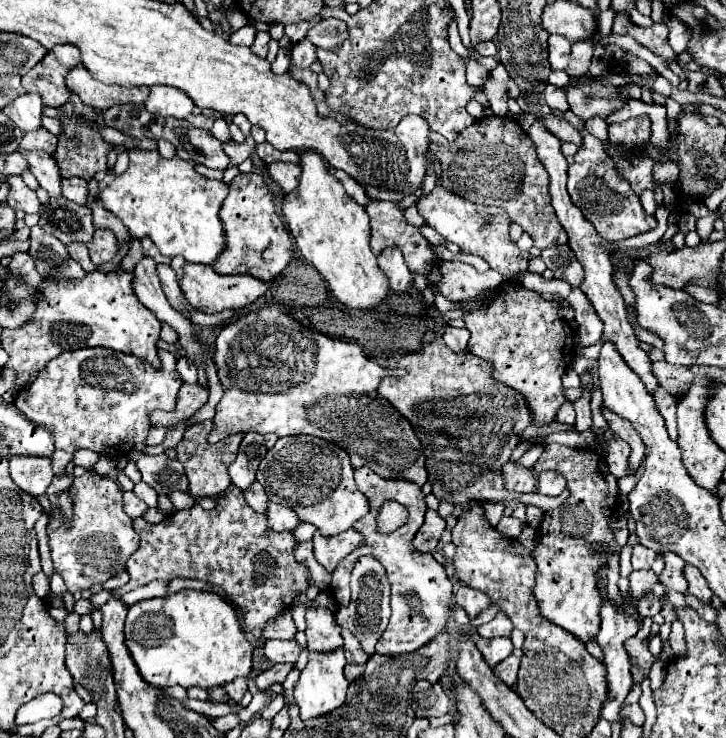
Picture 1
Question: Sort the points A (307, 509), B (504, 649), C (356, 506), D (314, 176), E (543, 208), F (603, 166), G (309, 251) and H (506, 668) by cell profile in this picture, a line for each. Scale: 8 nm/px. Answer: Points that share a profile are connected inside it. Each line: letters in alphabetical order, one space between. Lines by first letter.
A C
B
D G
E
F
H

